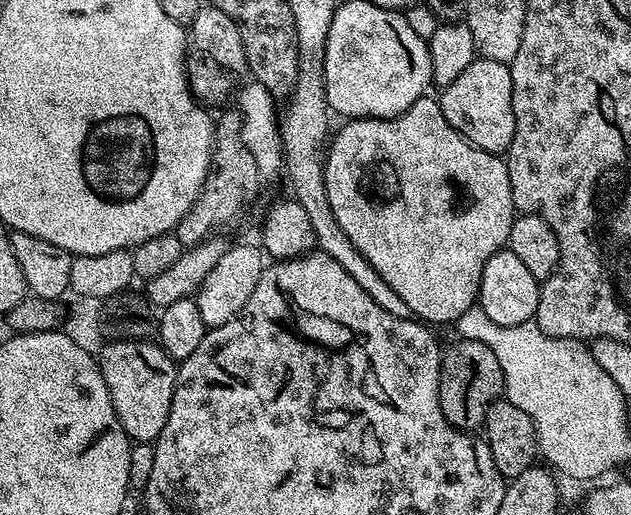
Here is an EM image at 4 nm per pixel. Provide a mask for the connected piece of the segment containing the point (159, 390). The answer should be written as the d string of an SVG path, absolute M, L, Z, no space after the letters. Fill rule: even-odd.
M152 339L111 340L99 353L103 382L111 394L111 406L133 442L153 442L167 422L177 381L177 364L160 343Z

